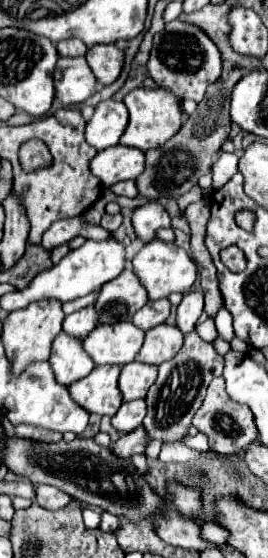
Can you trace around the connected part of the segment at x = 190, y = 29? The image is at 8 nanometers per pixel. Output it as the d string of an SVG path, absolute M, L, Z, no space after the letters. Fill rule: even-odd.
M175 19L155 35L147 67L149 75L159 87L173 91L181 101L193 99L199 103L205 97L207 85L215 83L221 75L221 53L217 45L209 39L209 35L201 31L197 25Z

